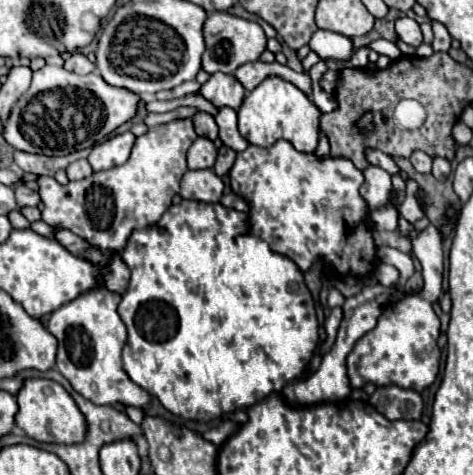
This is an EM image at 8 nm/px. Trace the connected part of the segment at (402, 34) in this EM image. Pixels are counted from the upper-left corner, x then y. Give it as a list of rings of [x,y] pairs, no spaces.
[[[399,18],[397,22],[395,22],[395,32],[397,32],[397,36],[405,42],[405,44],[409,44],[409,46],[413,46],[413,48],[417,48],[421,42],[423,42],[423,34],[421,34],[421,28],[419,28],[419,24],[413,20],[413,18]]]

